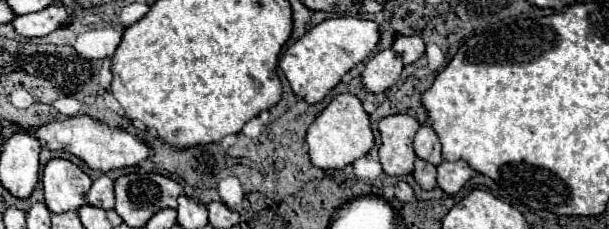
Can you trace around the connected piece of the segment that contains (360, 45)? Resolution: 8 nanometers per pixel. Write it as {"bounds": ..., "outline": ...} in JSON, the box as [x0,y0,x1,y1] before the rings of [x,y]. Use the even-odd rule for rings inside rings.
{"bounds":[280,16,380,104],"outline":[[[354,16],[330,18],[314,26],[296,44],[292,44],[280,58],[280,68],[284,70],[294,94],[314,104],[314,102],[320,102],[340,82],[340,78],[348,70],[364,62],[374,52],[378,40],[380,40],[378,22],[354,18]]]}

